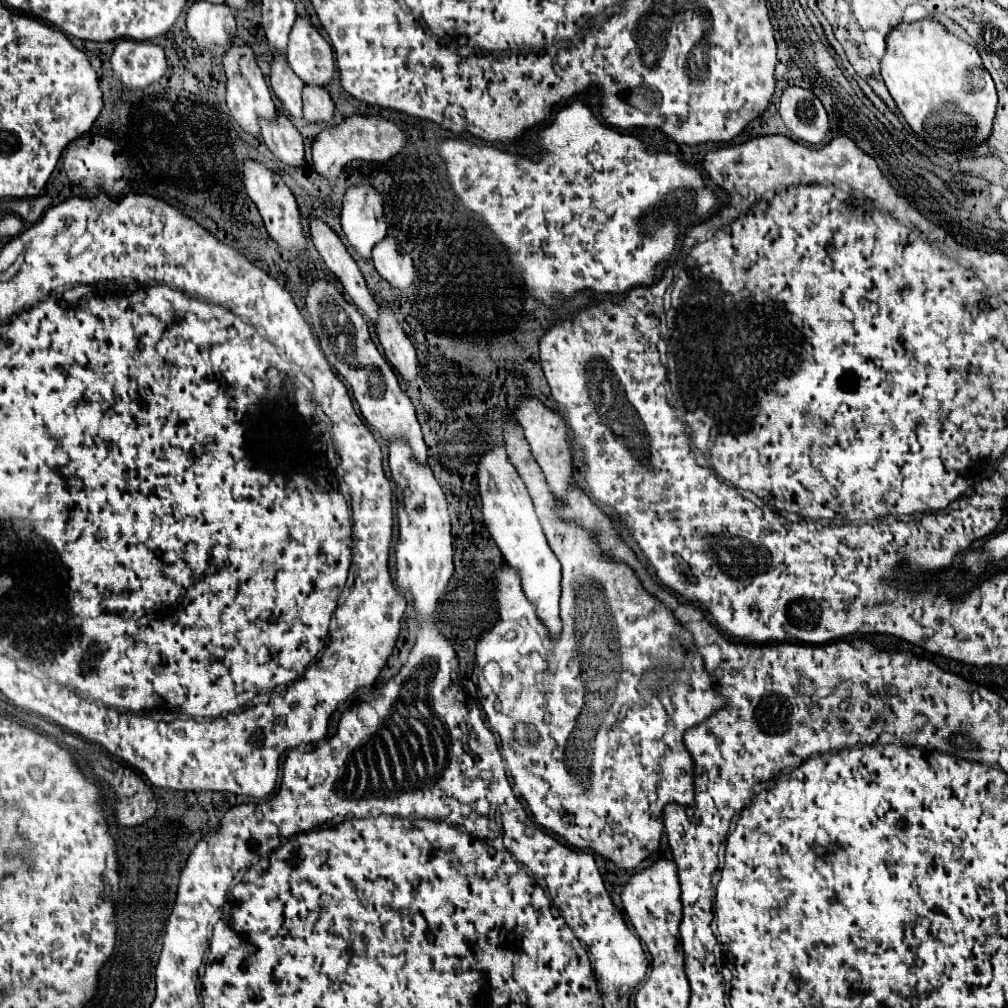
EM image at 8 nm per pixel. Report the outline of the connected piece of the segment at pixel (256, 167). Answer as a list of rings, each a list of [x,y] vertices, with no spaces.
[[[246,158],[242,174],[244,174],[246,194],[258,206],[270,238],[274,238],[280,246],[286,246],[294,256],[300,256],[306,248],[306,236],[304,236],[304,230],[302,230],[302,216],[300,216],[296,198],[290,192],[290,188],[284,184],[284,180],[280,178],[280,174],[276,170],[266,168],[260,160]]]

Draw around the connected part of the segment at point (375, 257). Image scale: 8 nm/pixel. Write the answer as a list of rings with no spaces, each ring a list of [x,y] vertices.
[[[392,236],[382,238],[372,248],[372,264],[378,270],[378,274],[394,288],[404,290],[414,282],[416,272],[412,258],[406,252],[398,250],[398,244]]]

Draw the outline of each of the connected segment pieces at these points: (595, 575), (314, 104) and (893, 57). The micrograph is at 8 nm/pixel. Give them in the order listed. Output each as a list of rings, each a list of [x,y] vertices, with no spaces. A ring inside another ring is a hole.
[[[506,422],[504,424],[504,442],[506,442],[506,452],[508,452],[508,458],[510,458],[512,466],[516,468],[516,472],[520,474],[520,478],[524,480],[524,484],[528,484],[528,492],[532,496],[536,514],[539,520],[542,520],[542,528],[544,528],[544,534],[548,538],[548,544],[552,548],[552,552],[560,558],[560,564],[562,564],[562,596],[560,596],[562,632],[560,632],[558,638],[554,638],[554,640],[550,638],[548,628],[544,624],[540,624],[540,618],[536,616],[534,604],[526,598],[526,594],[524,594],[524,590],[520,586],[520,574],[512,566],[508,566],[504,562],[494,572],[494,576],[492,576],[494,588],[496,588],[496,600],[498,600],[498,622],[496,622],[496,626],[492,630],[484,632],[480,636],[480,640],[478,640],[478,644],[476,644],[476,662],[474,662],[472,680],[476,682],[478,701],[480,700],[479,703],[482,704],[482,707],[480,704],[476,704],[476,708],[480,710],[480,716],[482,716],[484,723],[498,739],[498,748],[504,760],[504,769],[506,770],[505,765],[508,764],[510,776],[514,780],[515,791],[528,804],[528,808],[530,809],[525,807],[524,809],[528,812],[530,818],[532,818],[532,822],[542,826],[540,828],[547,834],[550,834],[550,836],[558,834],[570,846],[582,848],[582,850],[594,850],[600,856],[612,860],[620,870],[632,872],[650,854],[654,854],[660,848],[660,838],[662,838],[662,830],[664,830],[664,808],[666,808],[666,804],[676,802],[676,804],[682,804],[682,806],[692,806],[692,802],[694,802],[694,782],[692,782],[694,780],[694,762],[692,762],[690,752],[684,746],[684,734],[686,734],[688,728],[702,724],[712,714],[716,714],[716,710],[724,708],[726,700],[724,700],[724,696],[720,696],[720,692],[714,690],[712,678],[708,676],[708,672],[704,668],[704,660],[702,660],[702,656],[696,650],[696,644],[694,644],[692,634],[680,624],[680,620],[674,616],[672,608],[668,608],[656,596],[648,594],[642,588],[640,578],[634,574],[634,570],[628,564],[608,560],[604,556],[604,552],[600,552],[602,548],[596,544],[596,534],[592,530],[580,528],[576,522],[572,522],[568,518],[562,518],[562,514],[556,510],[556,506],[560,502],[552,494],[552,490],[548,488],[546,478],[544,478],[544,472],[542,472],[542,468],[538,466],[538,462],[534,460],[532,452],[530,452],[530,444],[528,444],[528,440],[524,436],[522,426],[520,424]],[[488,662],[496,662],[500,666],[500,678],[496,680],[494,686],[492,686],[492,682],[490,684],[486,682],[484,672],[482,672]],[[664,692],[668,692],[670,710],[662,704]]]
[[[306,84],[302,90],[304,100],[304,118],[308,122],[328,122],[332,120],[334,102],[324,86]]]
[[[922,18],[918,22],[900,22],[898,26],[894,26],[886,38],[886,52],[880,62],[880,70],[902,116],[906,118],[910,128],[924,138],[926,144],[958,152],[982,144],[990,136],[998,104],[992,76],[982,66],[978,50],[972,44],[950,34],[936,20]]]

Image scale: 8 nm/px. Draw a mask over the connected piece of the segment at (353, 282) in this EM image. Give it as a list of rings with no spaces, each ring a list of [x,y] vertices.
[[[310,216],[308,220],[310,224],[310,238],[316,246],[316,250],[320,252],[322,260],[326,262],[326,266],[332,270],[332,274],[342,282],[342,286],[346,288],[346,292],[352,296],[354,304],[360,308],[360,312],[368,318],[368,320],[376,320],[376,312],[378,306],[372,300],[370,290],[366,288],[364,276],[358,268],[358,264],[354,262],[354,258],[348,254],[346,246],[342,244],[342,240],[338,238],[338,234],[324,224],[320,218]]]

